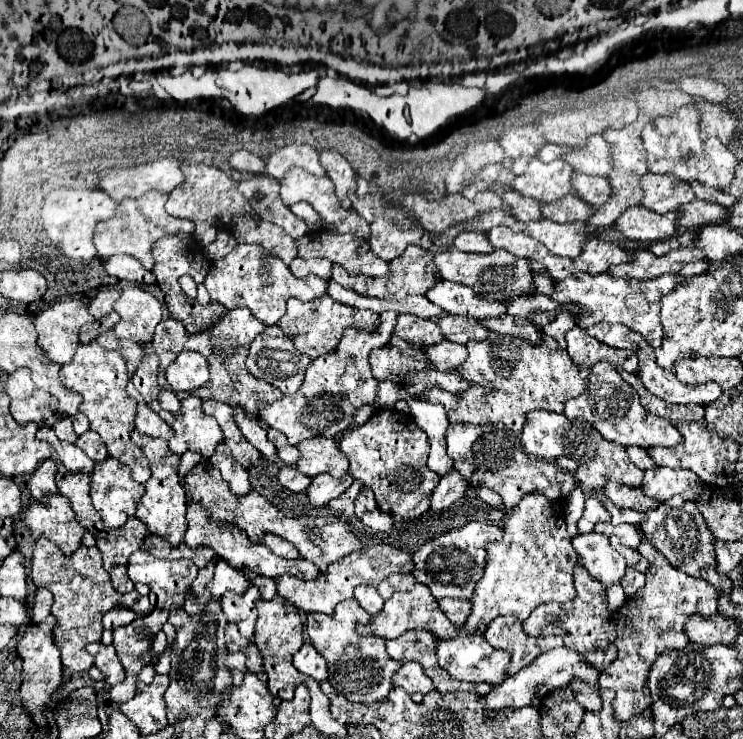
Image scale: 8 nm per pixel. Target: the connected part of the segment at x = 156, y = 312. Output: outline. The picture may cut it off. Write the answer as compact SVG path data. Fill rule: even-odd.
M127 286L121 292L121 298L115 302L115 312L121 320L115 324L113 334L141 346L151 342L155 326L161 322L159 300L139 286Z

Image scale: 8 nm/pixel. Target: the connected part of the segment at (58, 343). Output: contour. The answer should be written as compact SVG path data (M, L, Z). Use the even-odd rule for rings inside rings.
M61 300L35 318L37 348L55 364L69 364L77 348L77 332L95 318L79 300Z

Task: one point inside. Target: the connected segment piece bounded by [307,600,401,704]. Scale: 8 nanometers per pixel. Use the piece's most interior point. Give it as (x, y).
(359, 668)

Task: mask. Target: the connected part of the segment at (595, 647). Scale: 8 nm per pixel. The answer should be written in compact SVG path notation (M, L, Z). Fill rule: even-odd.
M579 564L573 568L575 578L575 590L577 596L571 602L565 604L541 604L533 610L533 614L523 622L523 630L529 636L561 636L565 646L579 652L589 664L593 664L597 670L605 670L613 658L617 656L615 650L615 616L605 606L605 586L589 576L585 568Z

